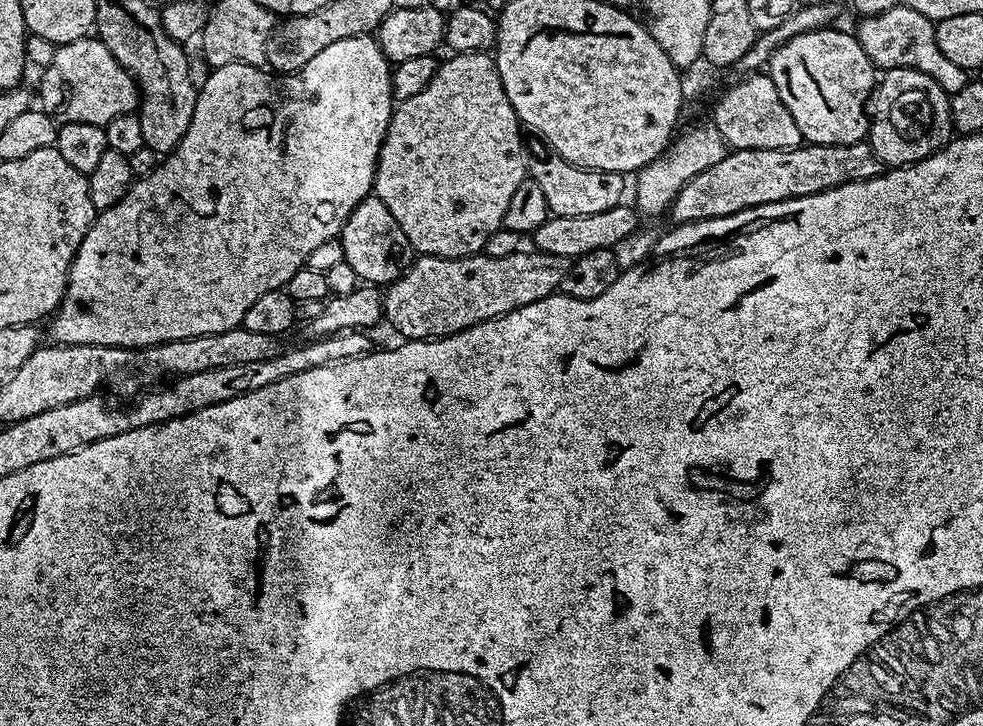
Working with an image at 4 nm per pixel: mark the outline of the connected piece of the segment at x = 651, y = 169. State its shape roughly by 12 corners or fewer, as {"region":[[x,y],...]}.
{"region":[[705,122],[671,141],[640,169],[634,204],[667,213],[702,170],[722,162],[726,145]]}

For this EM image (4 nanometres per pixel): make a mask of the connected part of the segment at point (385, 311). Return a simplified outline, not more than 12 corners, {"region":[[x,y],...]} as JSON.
{"region":[[420,254],[383,289],[404,340],[553,295],[571,260]]}

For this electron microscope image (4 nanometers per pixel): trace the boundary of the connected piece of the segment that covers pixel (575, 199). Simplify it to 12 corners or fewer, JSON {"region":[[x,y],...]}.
{"region":[[543,140],[528,176],[553,216],[598,214],[625,199],[623,172],[571,164]]}

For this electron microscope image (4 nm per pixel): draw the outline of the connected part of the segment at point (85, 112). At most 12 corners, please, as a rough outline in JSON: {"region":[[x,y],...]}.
{"region":[[99,38],[59,45],[39,107],[103,126],[137,111],[135,80]]}

